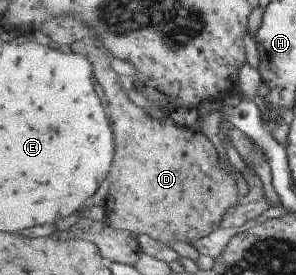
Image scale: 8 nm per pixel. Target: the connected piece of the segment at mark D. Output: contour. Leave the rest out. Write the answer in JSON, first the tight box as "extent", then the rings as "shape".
{"extent":[68,39,238,248],"shape":[[[91,39],[76,41],[68,45],[71,52],[87,56],[93,63],[99,88],[106,94],[106,101],[110,106],[110,121],[114,122],[114,144],[116,144],[116,156],[114,156],[114,174],[108,174],[109,187],[104,202],[104,210],[108,222],[117,229],[130,231],[131,234],[147,235],[170,247],[187,248],[195,239],[200,240],[212,234],[218,226],[221,226],[222,218],[226,210],[230,210],[238,200],[238,182],[236,178],[222,168],[218,148],[213,141],[204,136],[194,127],[177,126],[174,123],[162,124],[160,120],[148,116],[144,108],[136,106],[122,84],[118,82],[118,76],[112,70],[113,56],[107,48]]]}

